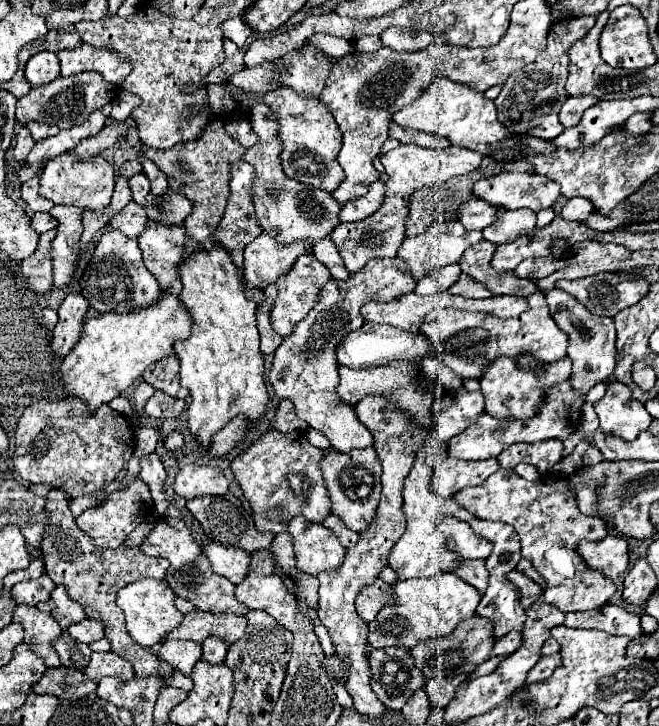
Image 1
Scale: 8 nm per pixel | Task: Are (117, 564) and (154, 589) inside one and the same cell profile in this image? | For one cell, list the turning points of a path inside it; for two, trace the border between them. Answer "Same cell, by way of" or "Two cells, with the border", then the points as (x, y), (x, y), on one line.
Two cells, with the border (156, 648), (140, 646), (140, 644), (132, 640), (127, 631), (123, 610), (117, 605), (117, 595), (124, 586), (144, 578), (165, 581)

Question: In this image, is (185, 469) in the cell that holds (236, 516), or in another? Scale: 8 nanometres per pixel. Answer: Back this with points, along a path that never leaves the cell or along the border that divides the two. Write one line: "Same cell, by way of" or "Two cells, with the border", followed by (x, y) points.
Two cells, with the border (187, 501), (202, 496), (225, 496), (228, 493)

